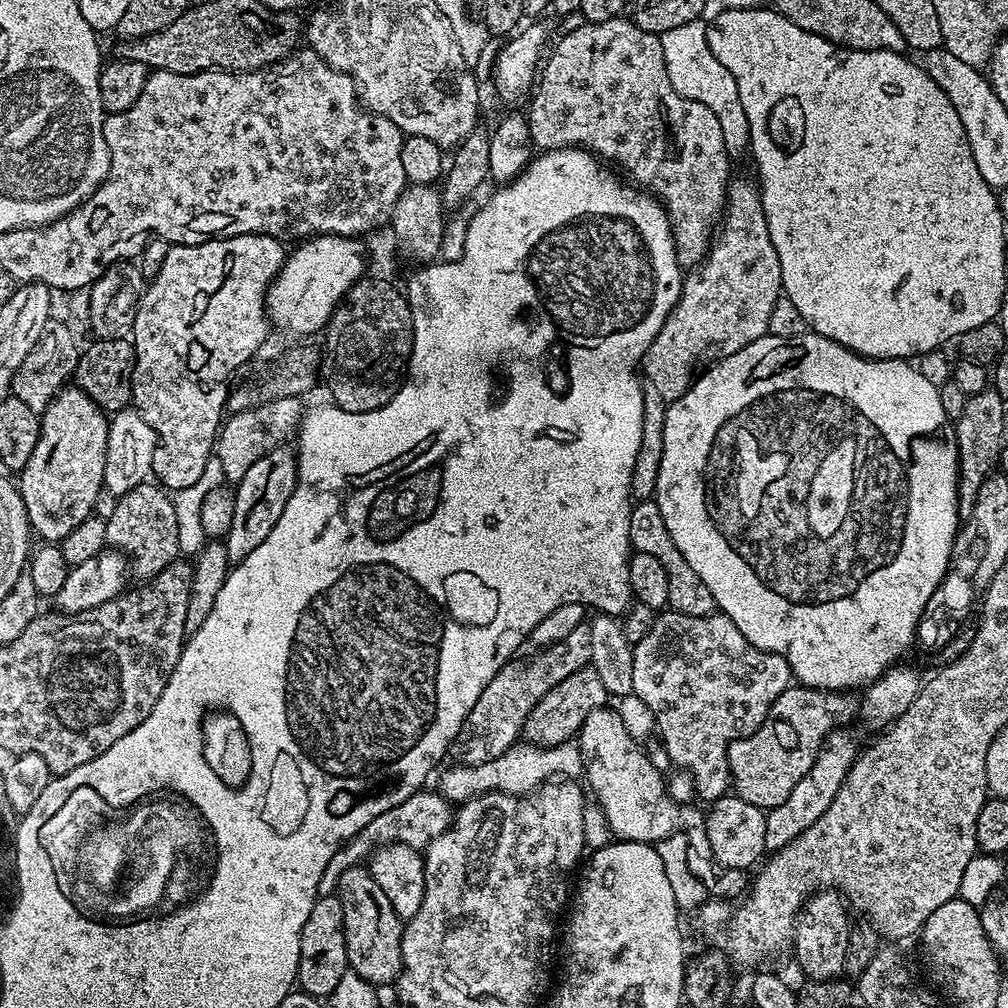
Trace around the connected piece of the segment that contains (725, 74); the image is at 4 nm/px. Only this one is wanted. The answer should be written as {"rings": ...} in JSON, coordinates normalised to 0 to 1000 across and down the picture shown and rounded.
{"rings":[[[697,19],[686,20],[678,26],[657,32],[654,37],[666,85],[673,93],[695,101],[708,111],[715,122],[717,141],[720,142],[723,156],[730,157],[737,149],[739,152],[745,142],[743,119],[736,106],[731,79],[716,65],[703,48],[701,23]]]}

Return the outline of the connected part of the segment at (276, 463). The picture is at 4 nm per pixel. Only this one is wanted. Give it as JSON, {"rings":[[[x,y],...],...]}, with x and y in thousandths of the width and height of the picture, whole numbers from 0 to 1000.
{"rings":[[[279,442],[268,446],[244,470],[240,470],[232,487],[232,518],[228,518],[228,526],[221,537],[226,547],[228,561],[238,560],[244,550],[250,549],[260,538],[264,538],[264,530],[272,526],[276,514],[280,514],[280,506],[284,506],[284,498],[288,498],[288,490],[292,490],[294,481],[294,450],[289,443]]]}

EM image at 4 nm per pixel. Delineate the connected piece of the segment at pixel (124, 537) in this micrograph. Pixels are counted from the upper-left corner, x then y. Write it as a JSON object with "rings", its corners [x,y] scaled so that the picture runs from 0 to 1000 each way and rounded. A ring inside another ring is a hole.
{"rings":[[[144,478],[133,482],[124,492],[118,493],[113,510],[107,515],[105,522],[105,534],[107,540],[116,548],[123,549],[129,557],[129,563],[136,567],[139,573],[150,573],[170,560],[172,556],[180,551],[177,542],[177,510],[173,510],[171,492],[158,479]]]}

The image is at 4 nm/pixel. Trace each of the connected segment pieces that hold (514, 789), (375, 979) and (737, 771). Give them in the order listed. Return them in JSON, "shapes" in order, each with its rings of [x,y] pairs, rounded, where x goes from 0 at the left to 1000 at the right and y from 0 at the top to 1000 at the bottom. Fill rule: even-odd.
{"shapes":[[[[516,736],[492,755],[480,756],[478,759],[453,757],[452,762],[438,765],[435,785],[445,796],[469,794],[483,786],[501,786],[507,790],[523,790],[532,785],[537,778],[547,775],[550,768],[567,772],[578,765],[577,747],[567,736],[555,740],[533,740]]],[[[354,859],[339,865],[335,871],[335,879],[331,888],[339,895],[339,911],[341,912],[341,926],[343,927],[343,950],[348,963],[353,964],[363,974],[372,978],[388,977],[397,968],[401,960],[399,954],[399,927],[402,914],[391,907],[391,899],[383,892],[383,886],[375,880],[375,875],[365,866],[364,860]]],[[[784,681],[764,700],[764,708],[748,728],[732,732],[722,745],[729,789],[756,803],[776,800],[784,784],[808,760],[817,734],[830,720],[849,714],[851,694],[841,687],[816,687],[813,683]]]]}

